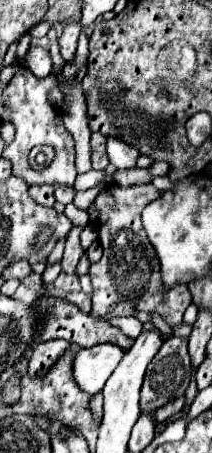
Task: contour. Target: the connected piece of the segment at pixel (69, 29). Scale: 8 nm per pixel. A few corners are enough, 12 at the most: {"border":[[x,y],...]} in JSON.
{"border":[[68,23],[58,39],[64,61],[74,59],[80,25]]}

